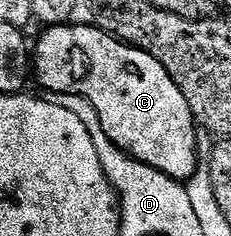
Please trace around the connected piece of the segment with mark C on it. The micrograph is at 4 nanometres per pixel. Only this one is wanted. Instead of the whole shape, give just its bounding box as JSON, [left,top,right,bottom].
[35,22,199,182]

